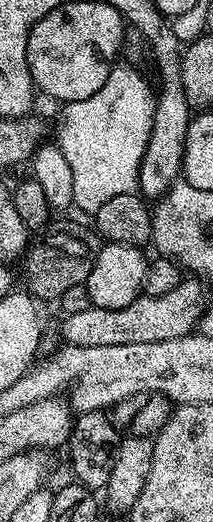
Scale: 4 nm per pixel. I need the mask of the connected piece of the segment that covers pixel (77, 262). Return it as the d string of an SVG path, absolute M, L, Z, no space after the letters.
M53 226L43 229L35 237L39 238L29 243L24 255L27 286L25 289L38 300L43 300L42 298L58 300L68 288L86 283L88 272L92 272L94 258L100 249L97 233L86 234L82 226Z

